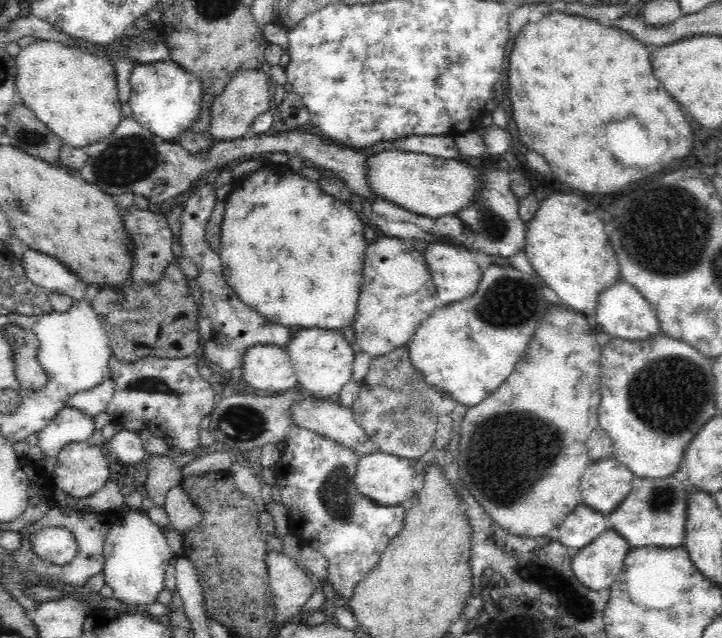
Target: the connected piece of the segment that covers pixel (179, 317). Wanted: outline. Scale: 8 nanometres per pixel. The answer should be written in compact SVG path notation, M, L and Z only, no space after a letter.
M178 262L170 263L162 278L153 285L126 289L102 289L91 303L109 336L111 351L116 359L133 363L146 357L186 358L200 348L199 310L190 293L188 278L180 271Z

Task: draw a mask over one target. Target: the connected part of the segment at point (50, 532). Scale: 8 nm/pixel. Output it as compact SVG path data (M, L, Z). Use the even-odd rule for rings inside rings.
M45 528L33 534L34 553L44 561L58 566L70 563L77 554L72 533L64 528Z

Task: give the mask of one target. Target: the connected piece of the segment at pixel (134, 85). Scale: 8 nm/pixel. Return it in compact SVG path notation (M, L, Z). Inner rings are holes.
M158 61L150 64L138 63L130 76L131 94L129 104L131 117L148 132L162 137L165 141L178 142L198 118L204 99L201 82L194 75L179 68L176 63Z

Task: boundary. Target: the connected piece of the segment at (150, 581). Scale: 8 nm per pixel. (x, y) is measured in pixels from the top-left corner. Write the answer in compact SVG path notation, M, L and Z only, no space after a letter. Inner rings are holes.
M128 509L113 516L114 523L107 534L104 546L105 584L112 588L113 598L130 606L150 606L165 589L164 573L175 555L167 544L167 538L148 519L143 511Z

